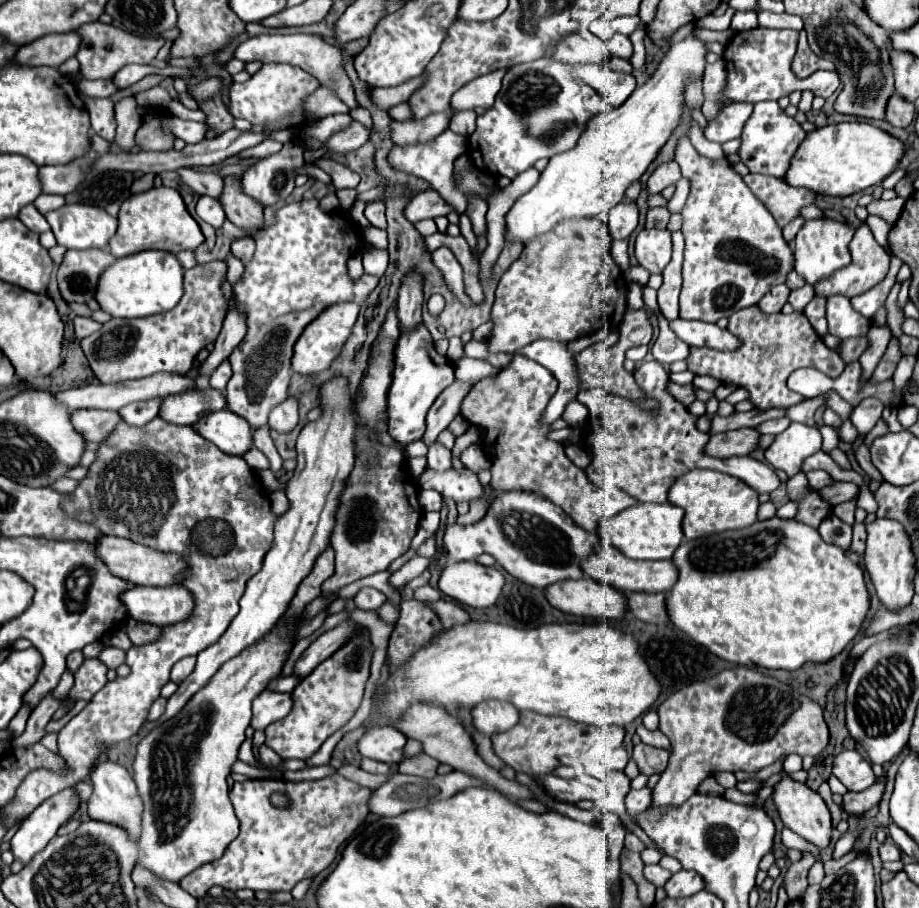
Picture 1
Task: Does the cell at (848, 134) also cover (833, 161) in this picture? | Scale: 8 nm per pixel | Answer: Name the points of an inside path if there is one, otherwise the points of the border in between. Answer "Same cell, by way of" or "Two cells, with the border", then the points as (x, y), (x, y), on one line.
Same cell, by way of (838, 148)

